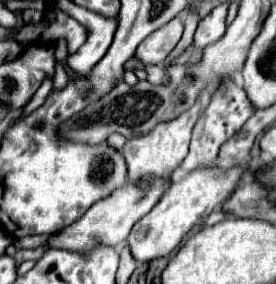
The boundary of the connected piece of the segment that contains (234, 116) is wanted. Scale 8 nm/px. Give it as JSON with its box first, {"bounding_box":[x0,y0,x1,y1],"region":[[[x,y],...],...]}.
{"bounding_box":[181,78,255,174],"region":[[[235,78],[235,82],[227,82],[227,86],[223,86],[223,90],[211,100],[211,104],[203,110],[199,122],[195,124],[193,138],[191,138],[191,150],[189,150],[187,158],[181,164],[181,170],[185,174],[189,174],[189,172],[193,172],[197,168],[215,168],[217,166],[219,148],[243,128],[243,124],[247,122],[247,118],[253,112],[255,110],[251,106],[249,98],[245,96],[245,90],[241,86],[241,80]]]}

